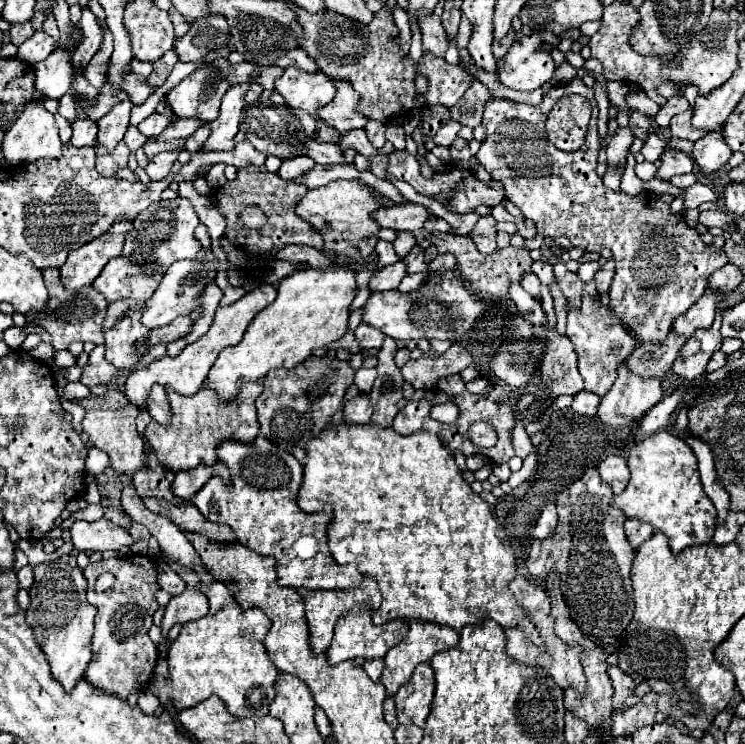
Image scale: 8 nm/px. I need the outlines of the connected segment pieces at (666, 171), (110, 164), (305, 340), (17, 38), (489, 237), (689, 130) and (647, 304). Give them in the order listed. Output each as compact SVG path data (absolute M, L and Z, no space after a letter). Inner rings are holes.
M666 149L660 155L660 167L656 171L658 179L670 179L672 175L680 175L680 173L690 173L692 171L692 159L688 153L682 151L672 151Z
M124 141L118 143L114 151L108 151L106 147L98 145L96 147L96 169L98 169L98 173L104 177L114 177L118 169L126 167L128 153L130 153L130 149L124 145Z
M332 259L324 271L312 267L294 271L282 279L276 301L252 319L242 341L218 355L204 385L218 391L220 399L232 399L240 391L242 383L262 381L270 369L296 367L310 357L312 349L326 347L346 335L354 297L356 273L336 259Z
M26 23L26 25L12 25L10 27L10 41L14 45L22 45L28 39L30 33L34 33L34 29L30 27L30 23ZM24 27L26 27L26 31L24 31Z
M492 215L482 217L470 235L482 253L492 253L496 249L496 221L494 221L494 217Z
M692 109L676 115L670 123L670 135L672 137L684 137L684 139L690 139L690 141L698 141L706 133L708 133L706 129L694 129L692 127Z
M578 77L552 87L544 93L544 101L538 107L492 99L482 119L486 141L480 145L476 159L494 181L502 183L506 199L512 201L526 219L536 223L540 235L566 235L574 247L582 247L584 251L612 249L616 261L614 283L610 285L612 313L628 321L642 343L660 343L660 339L666 339L676 317L704 295L710 275L722 269L728 259L720 249L702 243L698 231L686 223L686 211L670 211L674 195L646 191L632 197L624 191L604 187L596 175L596 155L600 151L596 121L598 105L594 91ZM576 91L584 91L590 99L592 121L584 147L566 153L548 141L546 113L562 95Z

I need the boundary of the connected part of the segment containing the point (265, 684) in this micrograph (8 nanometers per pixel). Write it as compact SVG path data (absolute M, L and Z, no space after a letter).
M218 581L206 589L206 595L210 599L210 611L202 619L182 627L168 653L170 677L162 681L156 678L152 683L156 696L161 703L171 700L176 709L188 709L210 695L218 695L228 713L236 717L268 715L268 707L276 697L274 683L280 675L280 671L268 663L264 651L264 635L270 629L270 619L260 609L242 611Z

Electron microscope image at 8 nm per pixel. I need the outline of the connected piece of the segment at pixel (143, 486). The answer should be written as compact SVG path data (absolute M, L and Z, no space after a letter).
M146 443L146 467L134 473L134 485L138 495L144 497L156 497L156 499L164 499L170 503L184 503L182 499L174 497L170 491L170 483L174 479L174 473L170 469L166 469L156 455L152 455L152 449Z

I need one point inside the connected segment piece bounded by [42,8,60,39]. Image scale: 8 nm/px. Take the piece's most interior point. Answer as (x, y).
(50, 27)

